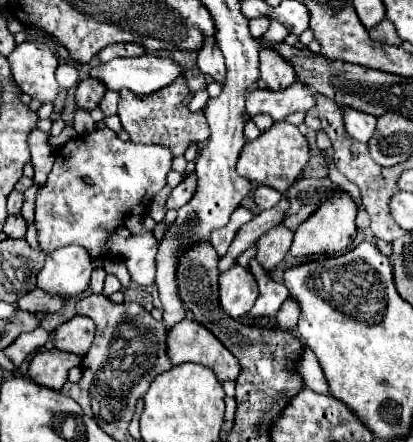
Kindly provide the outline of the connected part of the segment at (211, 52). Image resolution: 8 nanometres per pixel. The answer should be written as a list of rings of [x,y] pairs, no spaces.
[[[208,44],[208,48],[202,48],[198,52],[198,66],[204,74],[212,76],[220,86],[224,86],[226,78],[226,66],[224,66],[224,56],[216,44]]]

